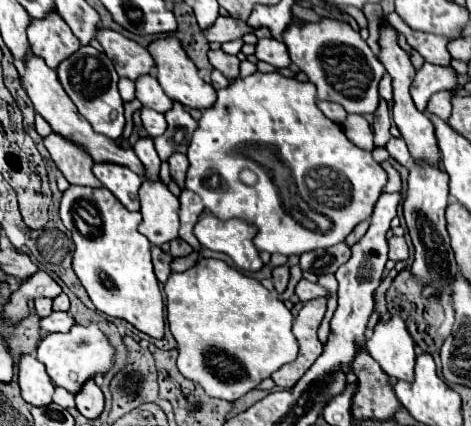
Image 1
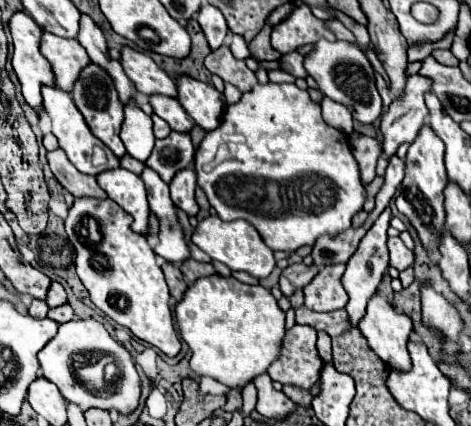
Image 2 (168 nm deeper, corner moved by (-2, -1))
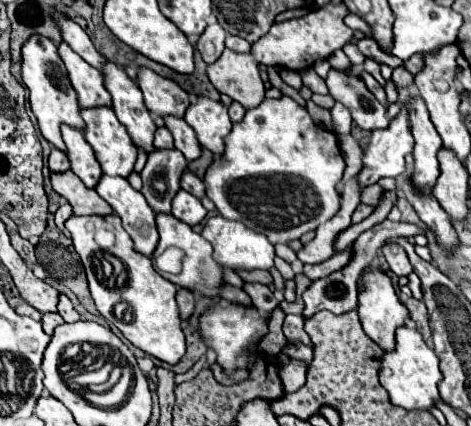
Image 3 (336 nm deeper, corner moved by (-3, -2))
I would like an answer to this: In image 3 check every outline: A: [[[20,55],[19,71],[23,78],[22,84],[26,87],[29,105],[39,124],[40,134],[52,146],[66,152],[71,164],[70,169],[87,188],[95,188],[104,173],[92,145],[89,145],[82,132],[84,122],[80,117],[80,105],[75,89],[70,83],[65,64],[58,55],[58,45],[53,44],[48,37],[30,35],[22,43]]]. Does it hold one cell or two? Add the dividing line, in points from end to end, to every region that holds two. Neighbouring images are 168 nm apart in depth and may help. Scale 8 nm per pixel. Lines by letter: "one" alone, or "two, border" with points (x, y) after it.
A: two, border (81, 130), (64, 123), (59, 127), (66, 151)

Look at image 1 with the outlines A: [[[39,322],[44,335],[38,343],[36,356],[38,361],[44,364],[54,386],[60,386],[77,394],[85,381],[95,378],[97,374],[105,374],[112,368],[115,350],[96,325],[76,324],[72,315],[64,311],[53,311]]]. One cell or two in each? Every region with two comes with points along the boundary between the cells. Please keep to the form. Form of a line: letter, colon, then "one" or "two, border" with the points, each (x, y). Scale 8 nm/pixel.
A: two, border (75, 324), (67, 331), (44, 333)

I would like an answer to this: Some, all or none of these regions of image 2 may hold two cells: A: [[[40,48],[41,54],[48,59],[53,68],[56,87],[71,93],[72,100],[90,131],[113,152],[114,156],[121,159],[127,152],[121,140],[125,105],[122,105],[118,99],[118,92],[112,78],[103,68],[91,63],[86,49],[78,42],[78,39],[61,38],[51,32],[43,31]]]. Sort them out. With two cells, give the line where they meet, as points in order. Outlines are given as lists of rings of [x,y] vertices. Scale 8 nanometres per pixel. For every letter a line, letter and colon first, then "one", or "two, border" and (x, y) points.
A: two, border (91, 63), (81, 71), (73, 83), (71, 93)

